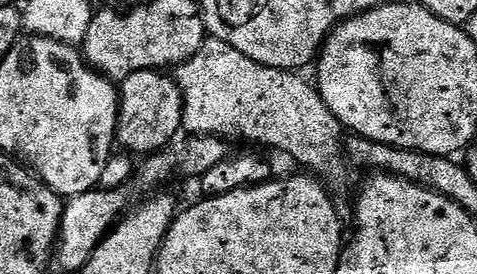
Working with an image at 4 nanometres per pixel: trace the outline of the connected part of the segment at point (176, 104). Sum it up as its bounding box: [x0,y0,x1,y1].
[117,70,183,156]

